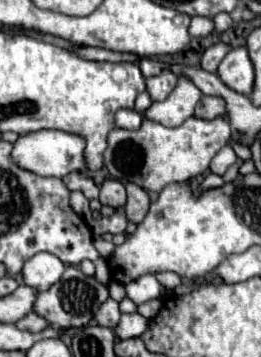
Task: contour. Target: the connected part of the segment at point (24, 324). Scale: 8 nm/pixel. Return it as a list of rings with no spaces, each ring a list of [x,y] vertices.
[[[30,312],[30,314],[26,314],[22,320],[18,320],[16,326],[18,326],[20,330],[40,332],[40,330],[44,330],[48,324],[46,324],[46,320],[42,320],[42,316],[38,316],[36,312]]]

